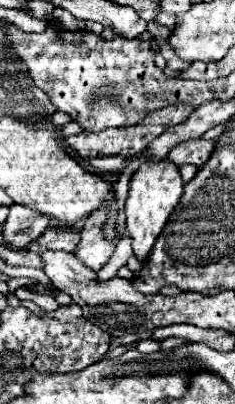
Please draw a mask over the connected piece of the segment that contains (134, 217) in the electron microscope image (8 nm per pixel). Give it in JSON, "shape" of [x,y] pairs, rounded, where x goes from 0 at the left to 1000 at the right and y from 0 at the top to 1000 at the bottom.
{"shape":[[[677,399],[677,403],[609,403],[591,423],[557,443],[549,488],[532,502],[532,537],[540,537],[540,582],[566,592],[566,626],[574,636],[617,651],[685,567],[702,562],[728,522],[770,493],[779,443],[762,433],[753,408]]]}

